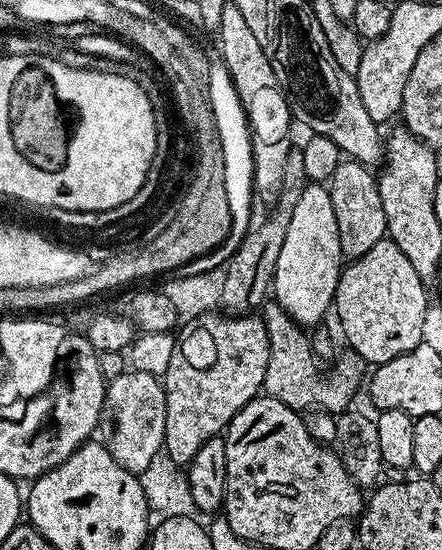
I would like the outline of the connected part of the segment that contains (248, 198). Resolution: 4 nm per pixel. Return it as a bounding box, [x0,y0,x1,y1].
[164,40,254,280]

